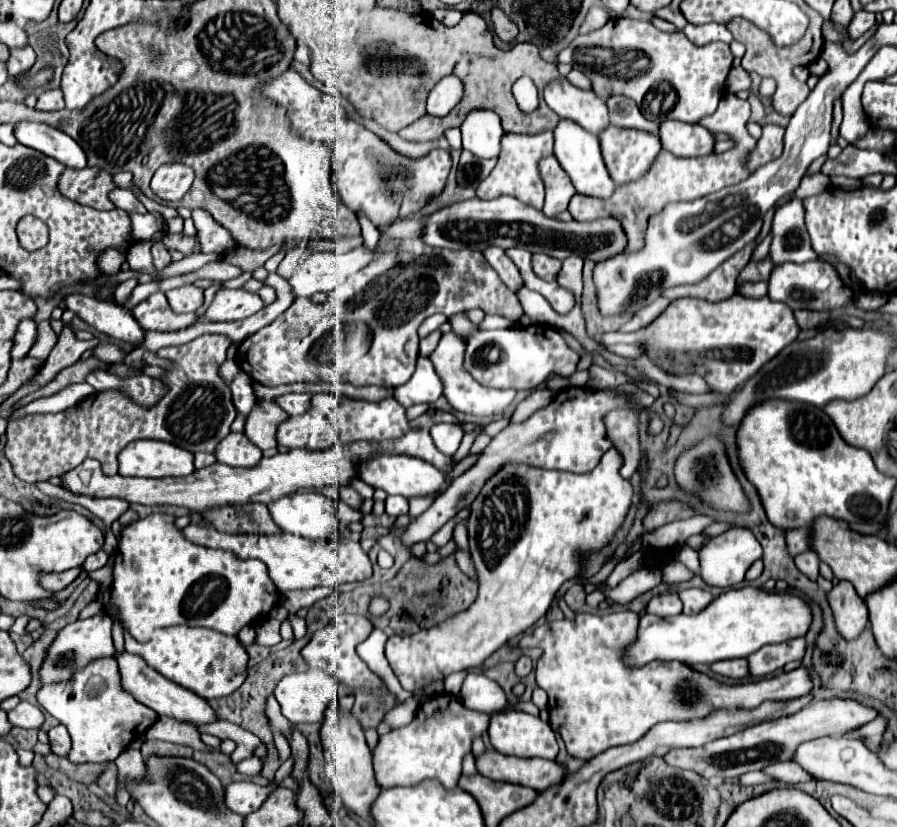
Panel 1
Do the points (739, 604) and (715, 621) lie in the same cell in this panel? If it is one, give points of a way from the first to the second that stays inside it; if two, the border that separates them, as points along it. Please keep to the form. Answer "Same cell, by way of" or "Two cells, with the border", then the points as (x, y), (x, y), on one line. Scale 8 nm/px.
Same cell, by way of (729, 616)

